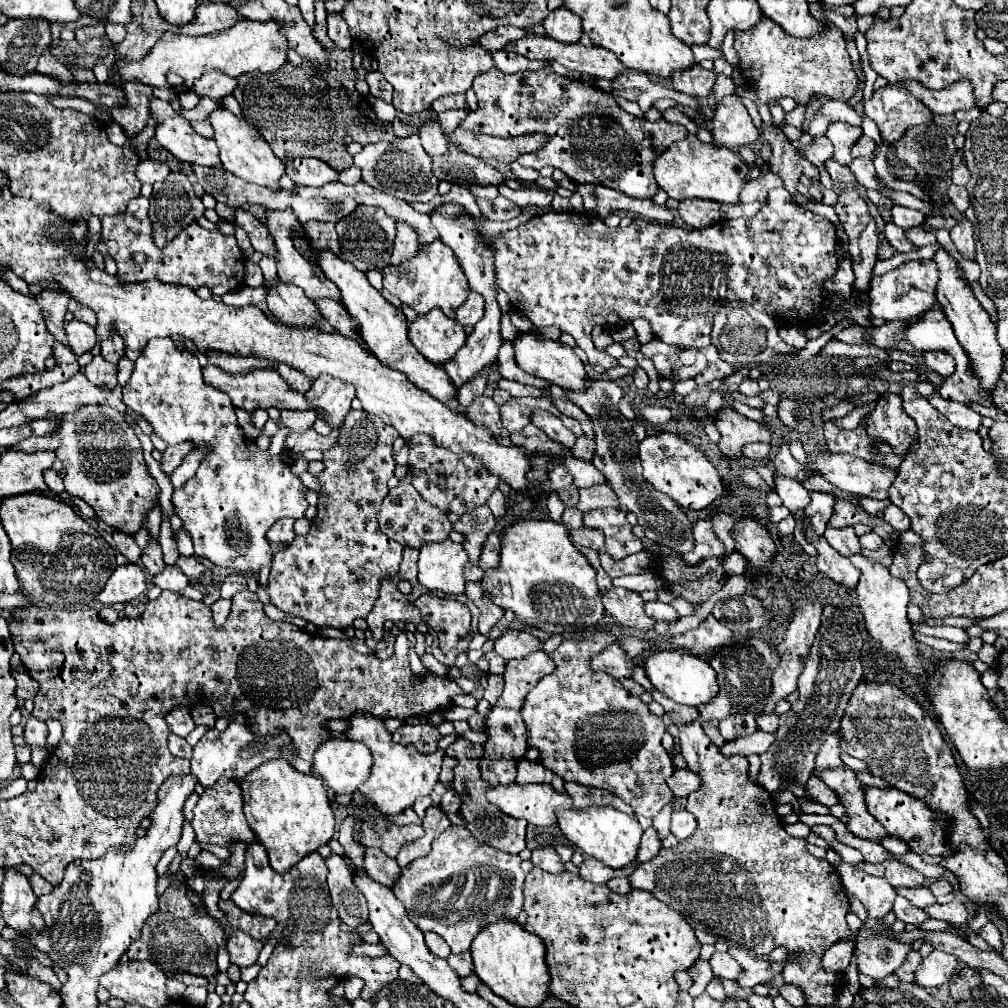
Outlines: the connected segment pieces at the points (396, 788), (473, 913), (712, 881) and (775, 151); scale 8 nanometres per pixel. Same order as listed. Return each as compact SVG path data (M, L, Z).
M354 712L348 718L348 730L344 732L344 736L348 740L360 740L370 748L374 762L372 762L372 768L370 768L368 780L358 786L358 792L366 800L374 802L378 806L378 810L386 816L404 812L404 808L412 806L418 796L428 796L432 792L434 784L438 782L444 750L438 748L432 754L420 754L416 748L394 744L392 734L384 726L384 720L374 718L372 714Z
M450 826L434 840L428 856L414 860L402 870L392 890L420 930L440 934L452 948L452 954L460 954L470 950L482 926L500 918L514 920L522 912L524 872L520 862L520 856L478 844L466 828Z
M688 724L686 728L680 728L680 748L682 748L682 756L684 756L684 760L686 760L686 764L688 764L686 768L688 768L690 772L698 774L700 780L702 780L700 788L698 788L696 792L692 792L692 794L688 796L688 800L686 800L686 810L696 816L698 828L696 828L694 836L690 836L688 840L680 842L676 848L670 848L670 850L668 850L668 848L662 848L654 860L650 860L650 862L646 862L646 864L640 864L640 866L632 872L632 876L630 876L632 888L642 888L642 890L652 892L658 900L670 904L672 908L676 908L676 910L682 912L684 916L690 916L696 928L702 928L702 930L710 932L712 936L716 936L716 940L724 940L724 942L728 942L728 944L744 946L744 948L756 952L758 956L770 954L770 952L774 950L774 946L786 946L788 952L794 956L794 960L786 964L784 978L786 978L786 982L790 982L790 984L802 988L804 1000L806 1000L804 1006L824 1007L834 1004L838 997L838 988L845 983L845 977L844 974L838 974L838 972L836 972L836 974L834 974L834 972L826 972L826 970L822 968L822 956L824 956L824 952L828 950L828 946L832 946L832 944L836 944L838 940L844 940L844 938L850 936L850 928L848 928L848 924L846 924L846 914L850 912L850 904L848 904L848 896L846 896L846 890L844 890L844 886L842 886L842 880L840 880L836 868L834 868L826 858L810 856L808 850L806 850L806 844L808 844L808 842L806 842L804 838L792 838L792 836L784 830L782 820L778 818L778 814L776 814L776 810L774 810L774 802L772 802L774 798L772 798L772 794L770 794L768 790L764 790L762 786L758 786L758 784L754 784L754 782L748 780L748 770L746 770L746 768L748 768L748 760L746 760L744 756L722 758L720 750L710 742L710 738L704 734L704 730L700 728L700 724Z
M764 126L762 128L762 138L770 142L772 146L772 158L768 162L770 170L774 174L778 174L784 182L784 188L794 194L796 192L796 184L798 184L798 176L808 176L818 189L822 192L824 187L820 182L820 173L817 167L808 160L800 158L796 154L796 150L790 146L788 138L782 134L780 128L776 126Z

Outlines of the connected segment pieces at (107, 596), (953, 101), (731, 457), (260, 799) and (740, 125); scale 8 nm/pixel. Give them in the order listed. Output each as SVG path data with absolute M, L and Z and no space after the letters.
M124 564L124 566L116 566L114 574L106 582L98 600L110 606L116 602L132 602L138 596L142 596L146 588L148 588L148 582L142 566Z
M904 80L902 86L908 88L908 92L916 96L920 102L924 102L934 114L954 114L956 110L976 106L968 80L960 80L958 84L952 84L950 88L944 88L944 90L924 88L916 80Z
M732 408L720 410L718 416L722 416L722 420L718 420L718 424L716 424L716 428L722 434L718 446L720 446L720 452L726 462L742 460L744 458L742 448L748 442L766 442L768 444L772 440L772 432L766 426L762 426L756 420L736 414Z
M268 760L254 772L236 780L244 798L244 816L256 840L266 848L270 866L286 872L302 856L324 846L334 834L334 812L330 808L326 788L318 776L302 774L286 760Z
M736 94L720 100L716 114L712 118L712 136L718 146L744 146L758 140L758 130L746 106Z

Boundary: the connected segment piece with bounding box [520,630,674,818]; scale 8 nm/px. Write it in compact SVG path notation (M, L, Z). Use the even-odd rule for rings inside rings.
M598 630L588 638L564 640L550 654L556 664L554 672L544 676L540 684L526 694L520 712L528 732L528 744L540 750L544 768L564 778L564 782L604 788L630 804L638 816L654 818L672 800L672 792L666 788L666 778L672 776L674 768L670 754L662 746L662 734L666 732L666 726L662 718L654 716L640 698L630 696L616 678L602 670L592 670L592 656L614 642L616 636L606 630Z

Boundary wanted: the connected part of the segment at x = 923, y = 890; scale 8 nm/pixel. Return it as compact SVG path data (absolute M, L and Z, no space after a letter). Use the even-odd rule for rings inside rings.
M920 886L920 888L898 888L896 894L908 898L918 908L926 908L926 906L930 906L930 904L936 902L936 898L932 896L932 892L930 892L928 886Z

